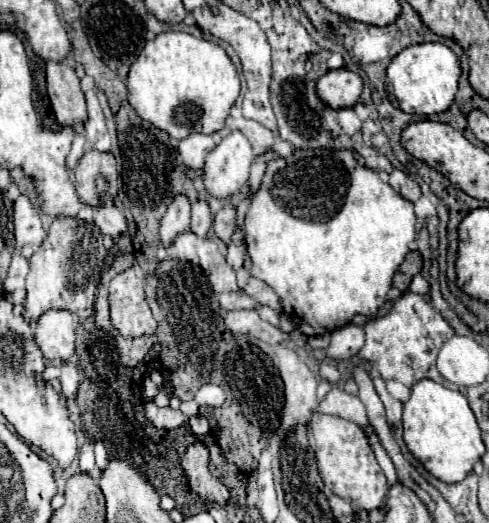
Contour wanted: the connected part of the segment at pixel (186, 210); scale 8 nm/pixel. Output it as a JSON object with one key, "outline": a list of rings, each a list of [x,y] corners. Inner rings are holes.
{"outline":[[[178,195],[160,223],[160,243],[168,247],[180,233],[186,231],[190,231],[190,203],[182,195]]]}

